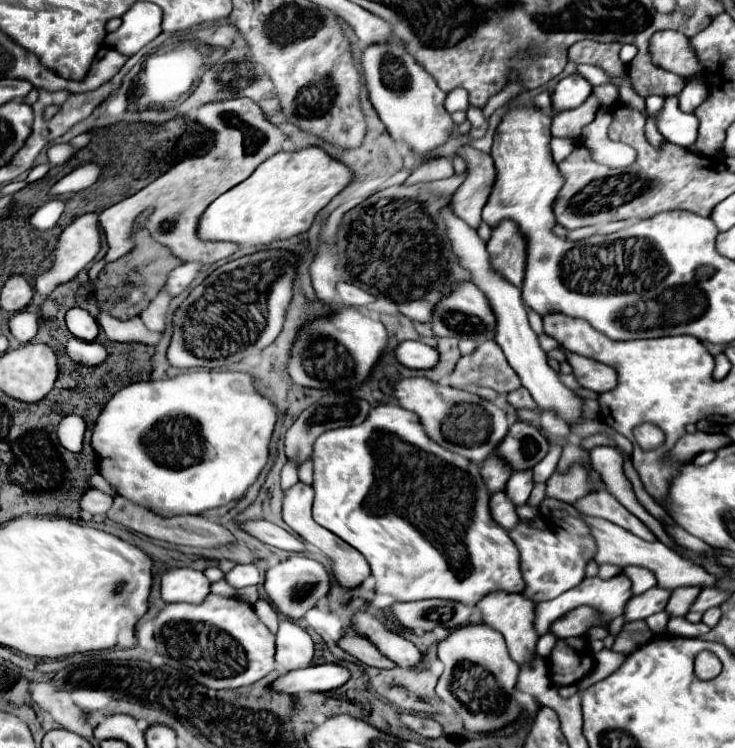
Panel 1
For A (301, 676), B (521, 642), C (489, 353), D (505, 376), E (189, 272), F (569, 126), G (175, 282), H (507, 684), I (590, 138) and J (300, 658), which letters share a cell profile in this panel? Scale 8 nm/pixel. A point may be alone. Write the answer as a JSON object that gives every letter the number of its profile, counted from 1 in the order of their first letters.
{"A":1,"B":2,"C":3,"D":3,"E":4,"F":5,"G":4,"H":6,"I":7,"J":8}

